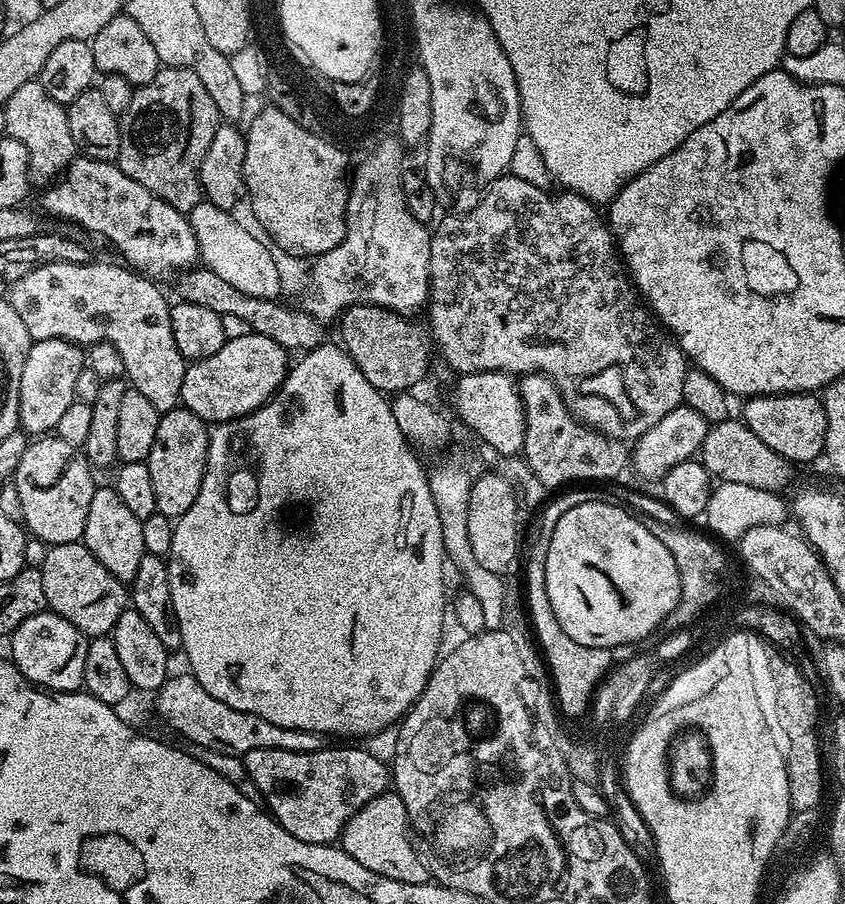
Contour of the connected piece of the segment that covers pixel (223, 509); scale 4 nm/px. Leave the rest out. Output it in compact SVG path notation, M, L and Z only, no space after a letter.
M325 342L318 350L308 350L303 353L304 360L291 365L288 375L284 377L284 383L280 385L271 400L264 407L253 412L251 416L241 416L239 420L225 420L224 423L215 425L208 433L208 457L206 458L206 470L202 478L202 490L198 490L198 498L194 498L194 506L186 510L174 524L174 542L170 546L166 563L168 577L170 578L170 598L172 599L172 612L176 615L176 625L180 628L180 648L188 659L191 675L197 682L206 686L214 698L226 702L226 706L234 706L234 710L242 710L250 714L258 714L266 718L266 722L274 722L274 726L286 726L294 730L310 730L318 732L325 737L331 736L368 736L371 732L380 732L397 723L408 715L412 705L421 699L424 687L432 676L432 669L438 663L440 652L440 639L444 636L444 543L442 542L442 525L438 523L438 510L434 510L434 498L430 494L428 485L428 472L420 465L417 453L408 442L408 437L402 430L398 430L398 422L394 422L392 405L386 399L385 393L379 392L374 386L366 382L366 378L360 375L360 371L347 359L343 351L338 350L337 345Z

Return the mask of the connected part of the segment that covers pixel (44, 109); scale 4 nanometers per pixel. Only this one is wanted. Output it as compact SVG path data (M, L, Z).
M39 79L18 86L14 94L2 106L5 116L6 135L22 142L28 155L28 170L33 181L59 177L60 173L76 159L78 153L74 138L70 135L68 110L65 105L54 102L40 85Z

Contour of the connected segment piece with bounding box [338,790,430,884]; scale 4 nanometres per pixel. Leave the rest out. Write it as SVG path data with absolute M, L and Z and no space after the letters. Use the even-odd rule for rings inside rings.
M394 790L383 792L378 798L366 802L362 810L355 812L340 833L338 844L346 854L350 854L350 858L354 858L354 862L366 866L366 870L382 878L411 884L429 883L429 870L416 852L413 837L410 835L408 811L402 798Z

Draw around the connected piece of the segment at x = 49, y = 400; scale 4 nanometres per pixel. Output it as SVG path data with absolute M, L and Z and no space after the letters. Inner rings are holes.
M38 340L26 354L18 394L19 427L29 437L40 438L58 426L62 414L76 400L78 374L86 366L86 352L70 340Z

